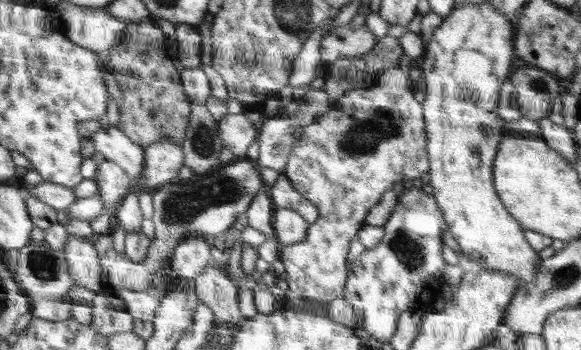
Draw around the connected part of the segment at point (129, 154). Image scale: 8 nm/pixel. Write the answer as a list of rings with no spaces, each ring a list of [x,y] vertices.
[[[106,122],[100,130],[90,137],[95,151],[106,160],[122,167],[131,178],[133,185],[140,181],[144,171],[144,149],[133,143],[119,126],[110,126]]]

